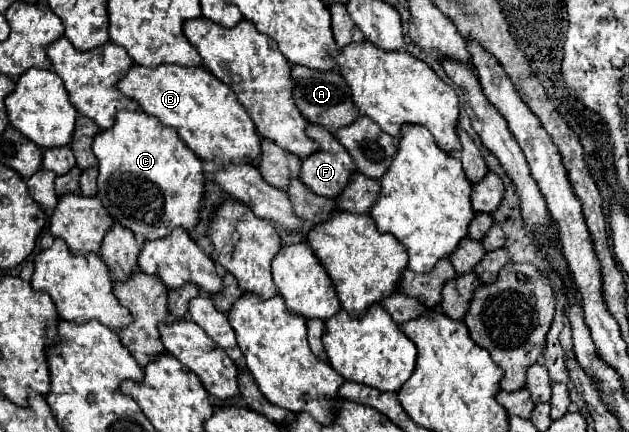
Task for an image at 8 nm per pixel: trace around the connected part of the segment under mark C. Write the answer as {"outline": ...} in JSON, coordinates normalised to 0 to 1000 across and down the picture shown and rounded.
{"outline":[[[215,255],[215,259],[189,259],[183,269],[183,287],[173,301],[157,301],[154,315],[148,319],[148,356],[154,361],[154,389],[157,389],[157,412],[154,412],[154,458],[164,468],[176,505],[215,542],[246,556],[269,546],[275,528],[288,523],[294,532],[307,528],[316,509],[316,481],[323,463],[323,389],[320,389],[320,366],[300,347],[278,301],[256,292],[246,273],[237,264]]]}

